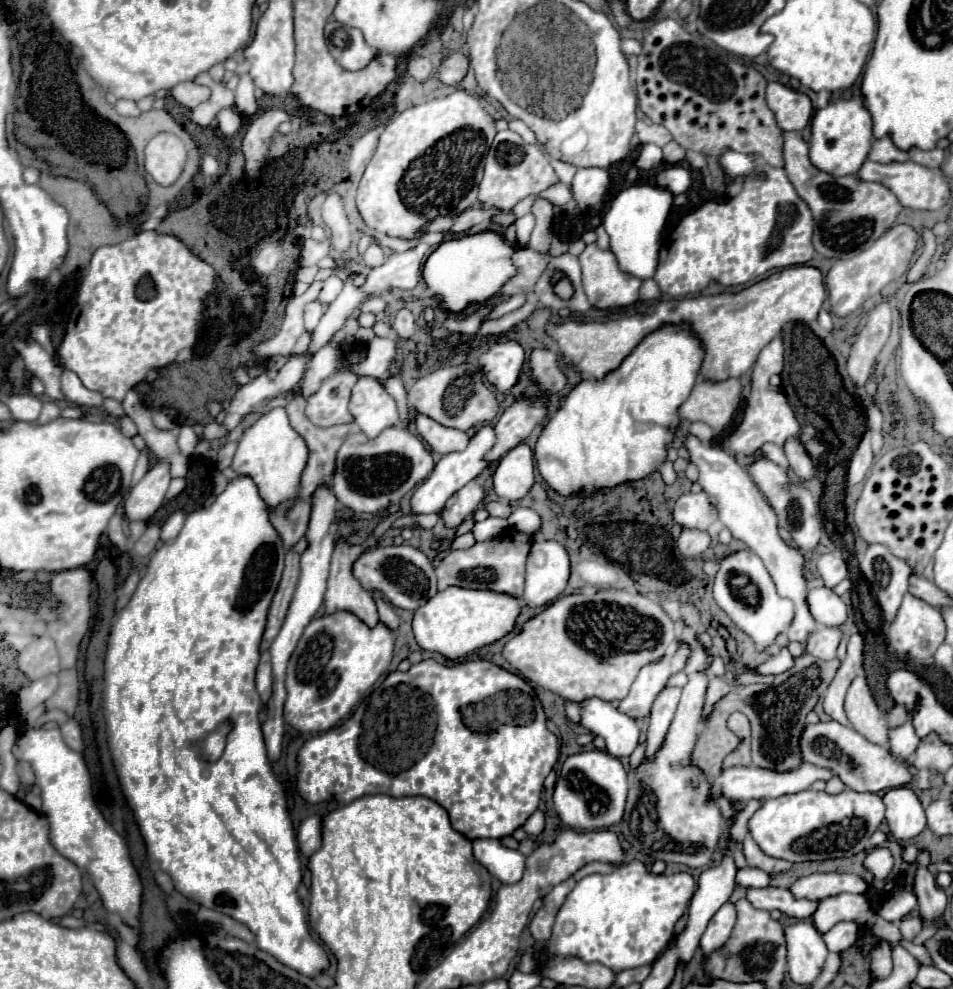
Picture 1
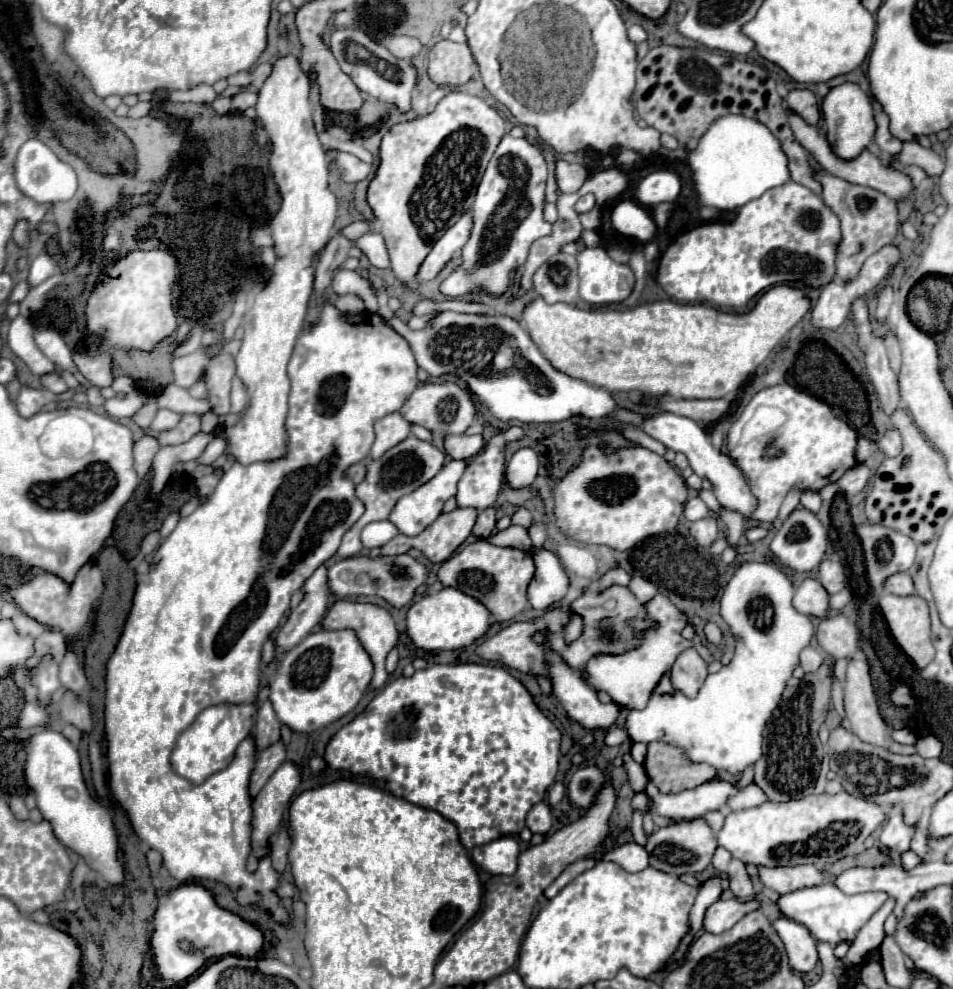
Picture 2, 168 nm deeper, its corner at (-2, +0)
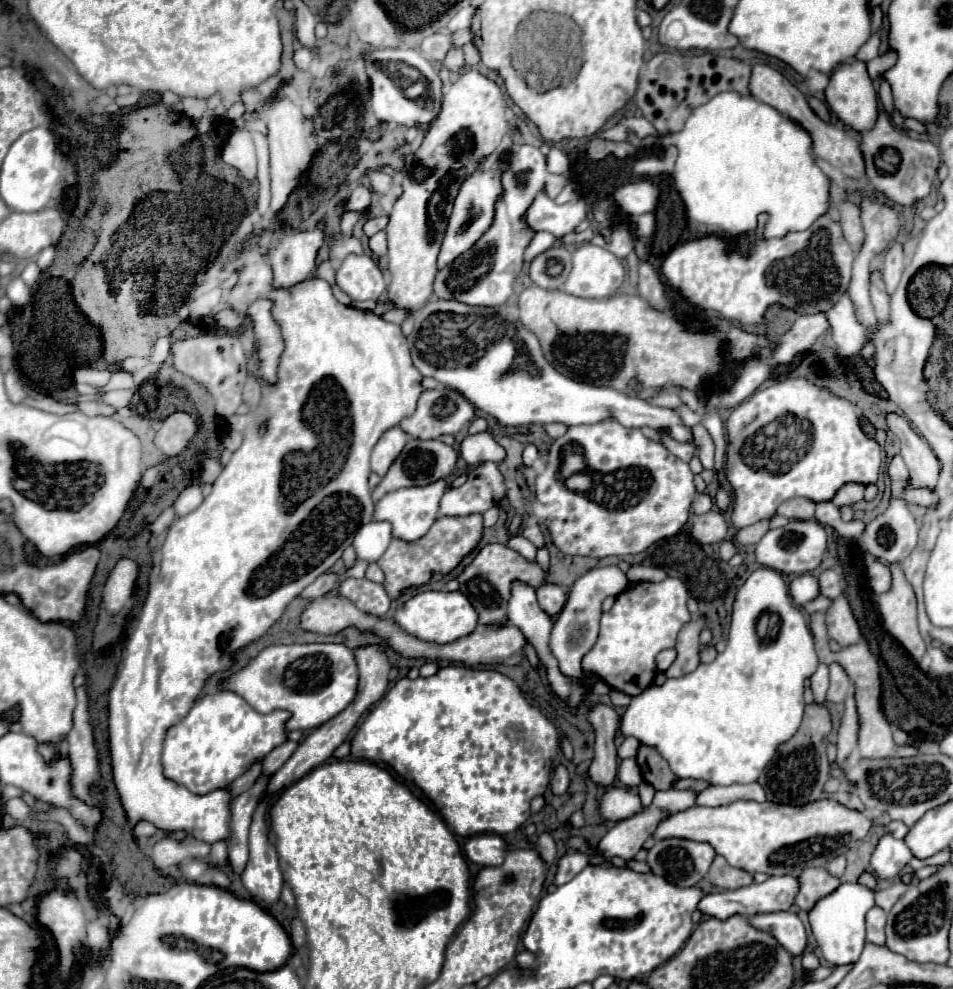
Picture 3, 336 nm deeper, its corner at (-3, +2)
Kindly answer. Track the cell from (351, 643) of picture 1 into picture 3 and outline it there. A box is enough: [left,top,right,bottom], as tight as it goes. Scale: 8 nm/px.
[221,644,357,730]

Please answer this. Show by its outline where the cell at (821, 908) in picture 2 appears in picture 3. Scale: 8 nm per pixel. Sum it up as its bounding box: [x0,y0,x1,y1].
[809,884,875,966]

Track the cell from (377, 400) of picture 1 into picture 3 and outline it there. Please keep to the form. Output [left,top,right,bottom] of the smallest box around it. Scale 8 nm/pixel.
[371,426,407,478]

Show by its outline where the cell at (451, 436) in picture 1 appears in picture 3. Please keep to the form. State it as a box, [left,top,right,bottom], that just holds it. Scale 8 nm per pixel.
[461,432,505,466]

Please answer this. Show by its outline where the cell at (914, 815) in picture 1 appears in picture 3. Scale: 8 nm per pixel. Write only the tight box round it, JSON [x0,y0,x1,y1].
[871,834,911,880]

